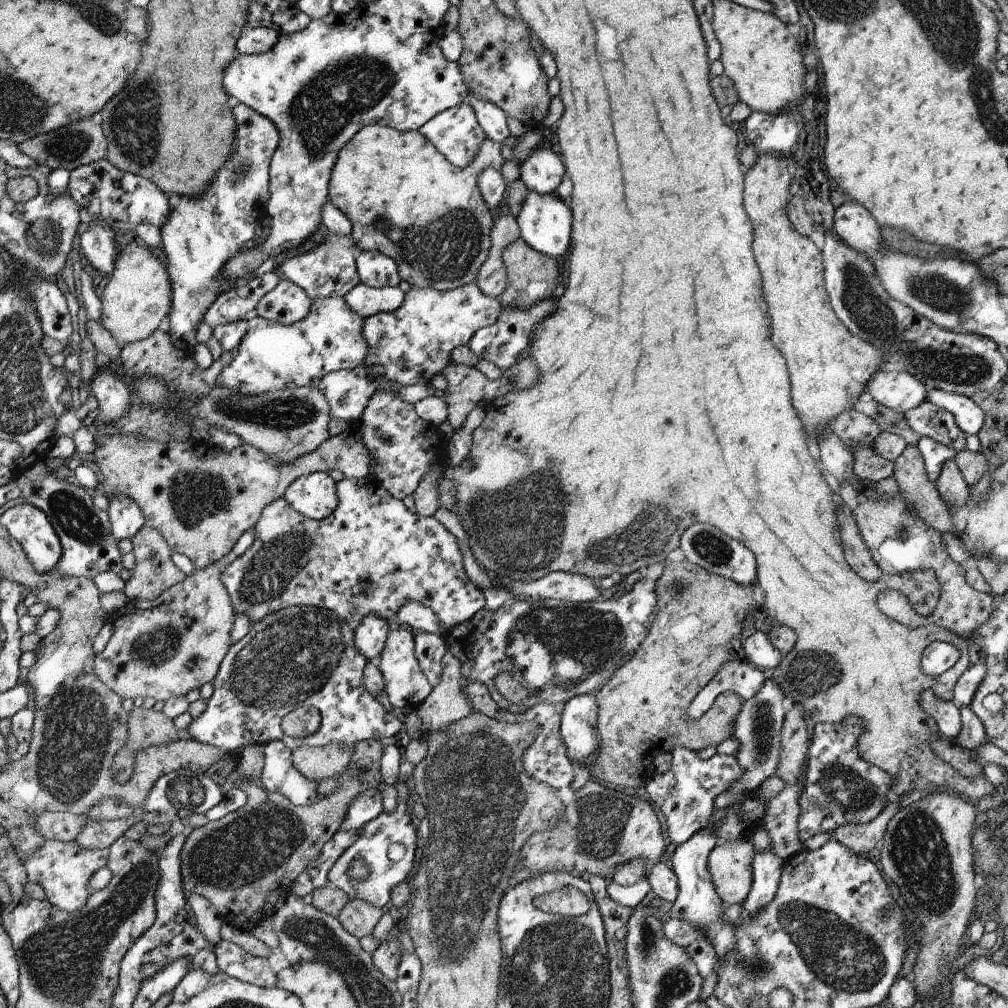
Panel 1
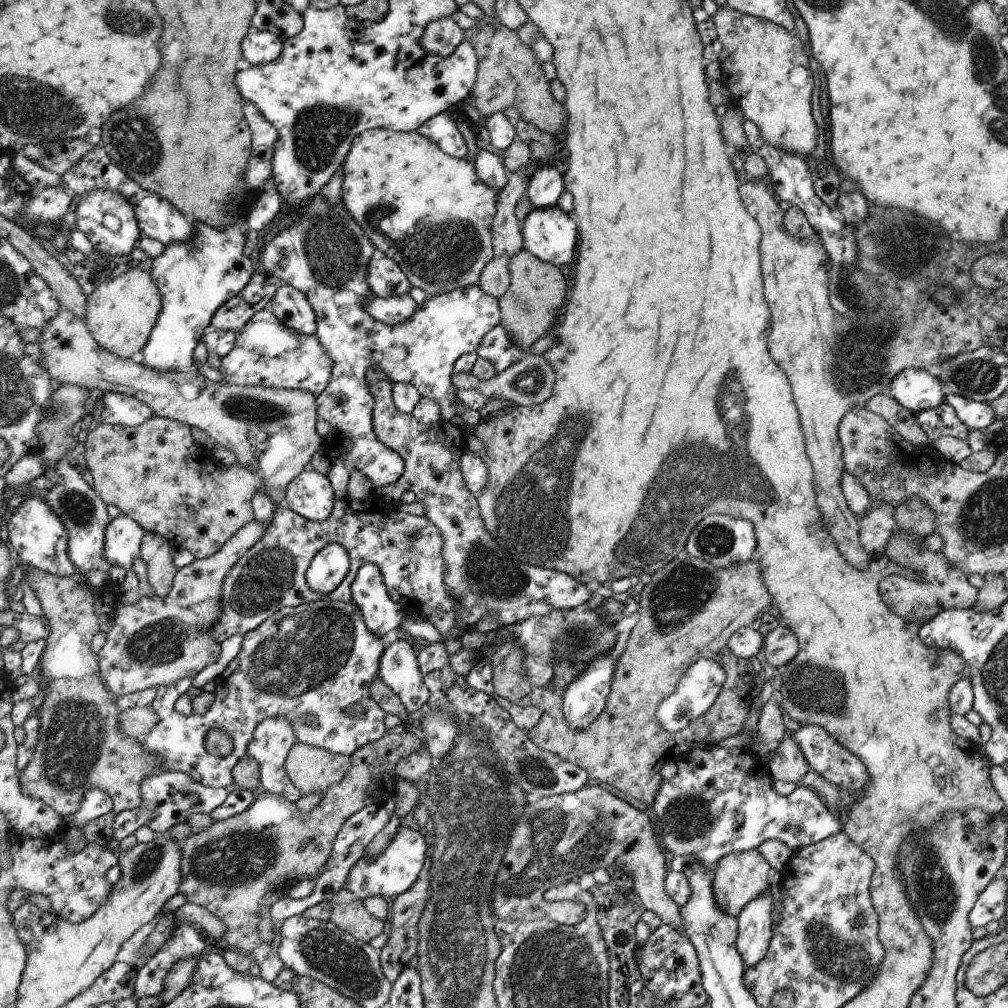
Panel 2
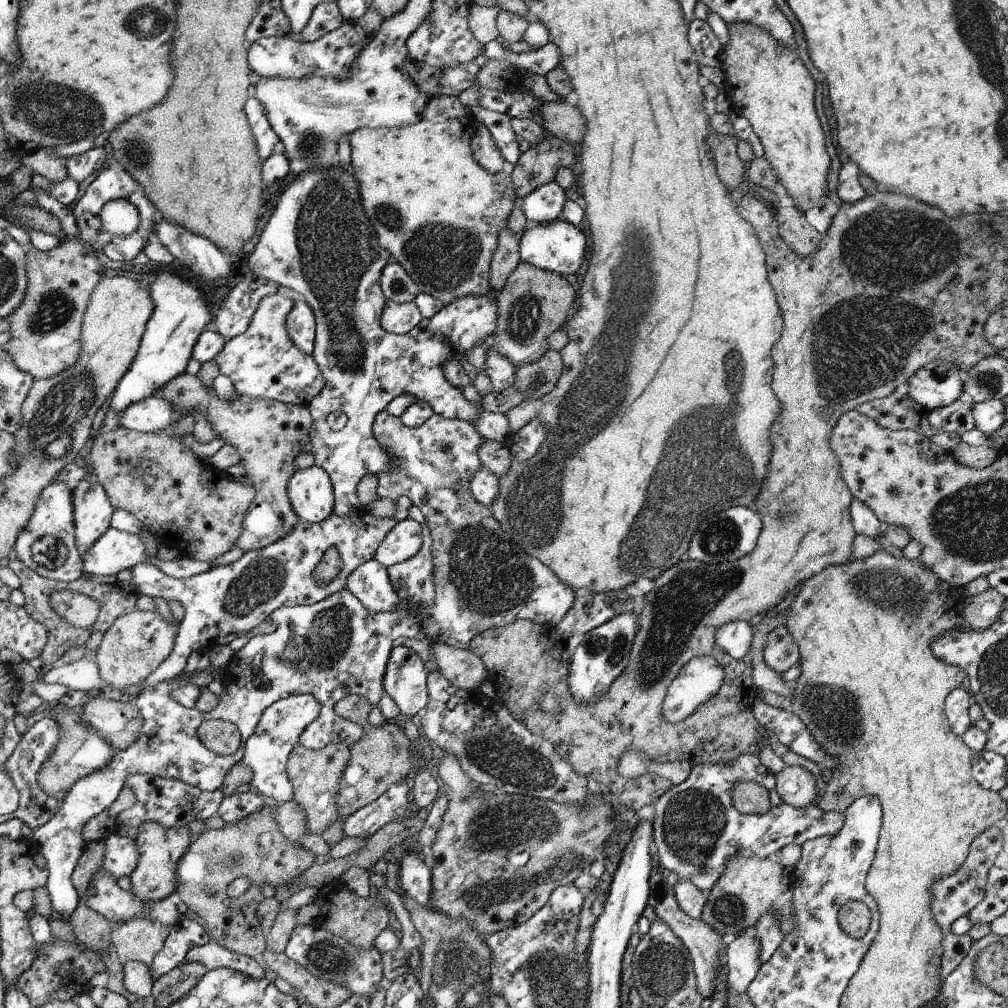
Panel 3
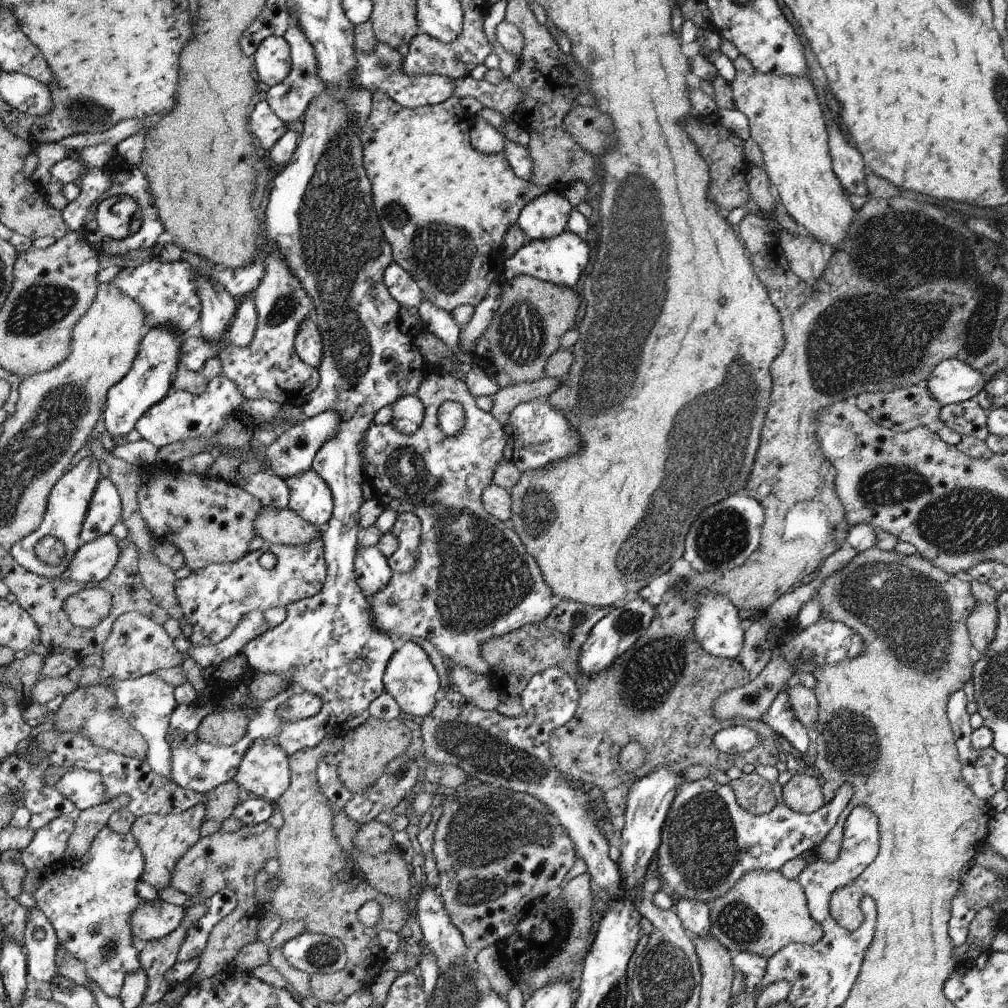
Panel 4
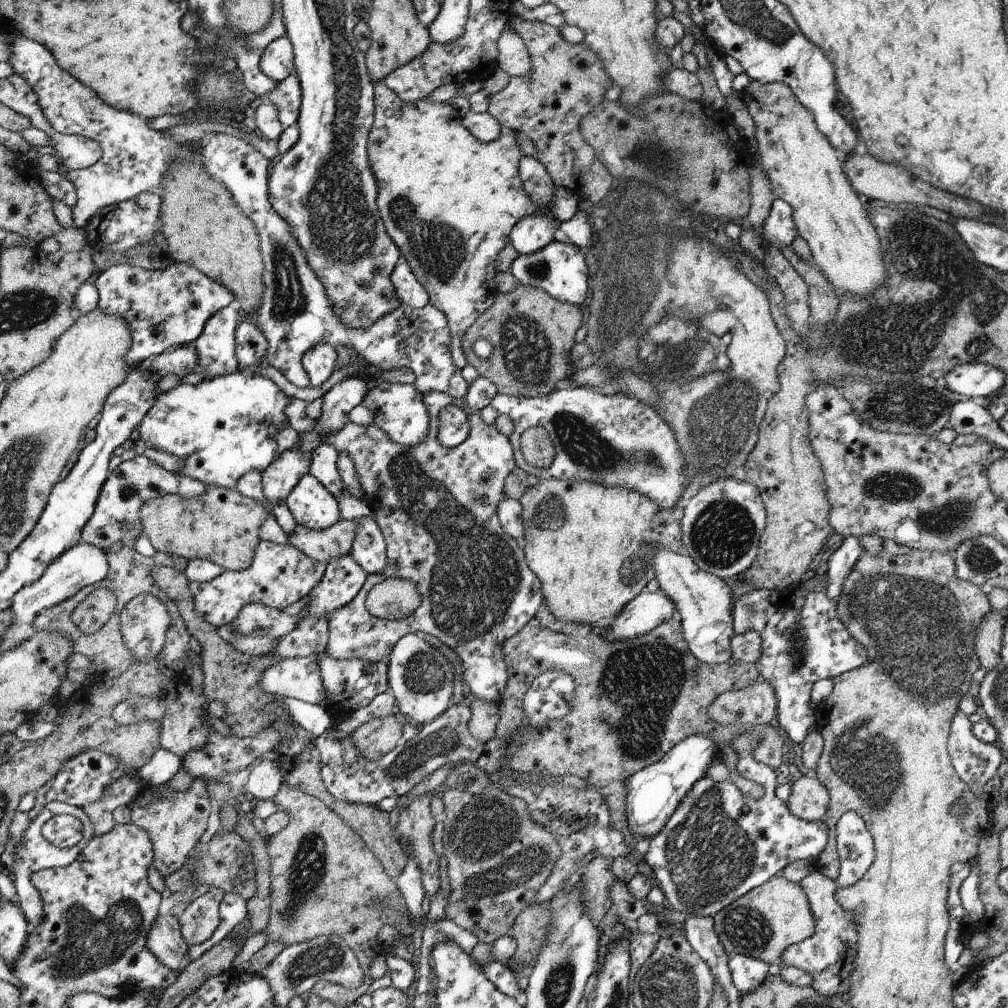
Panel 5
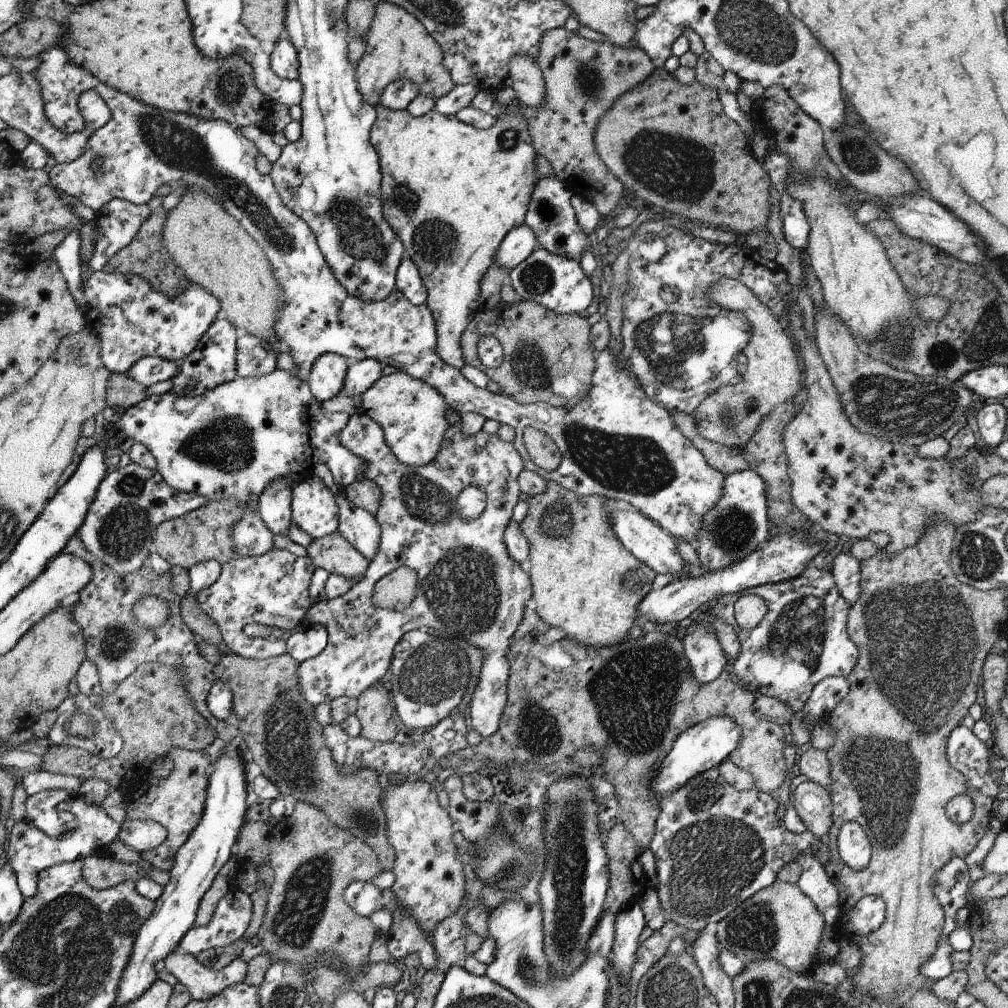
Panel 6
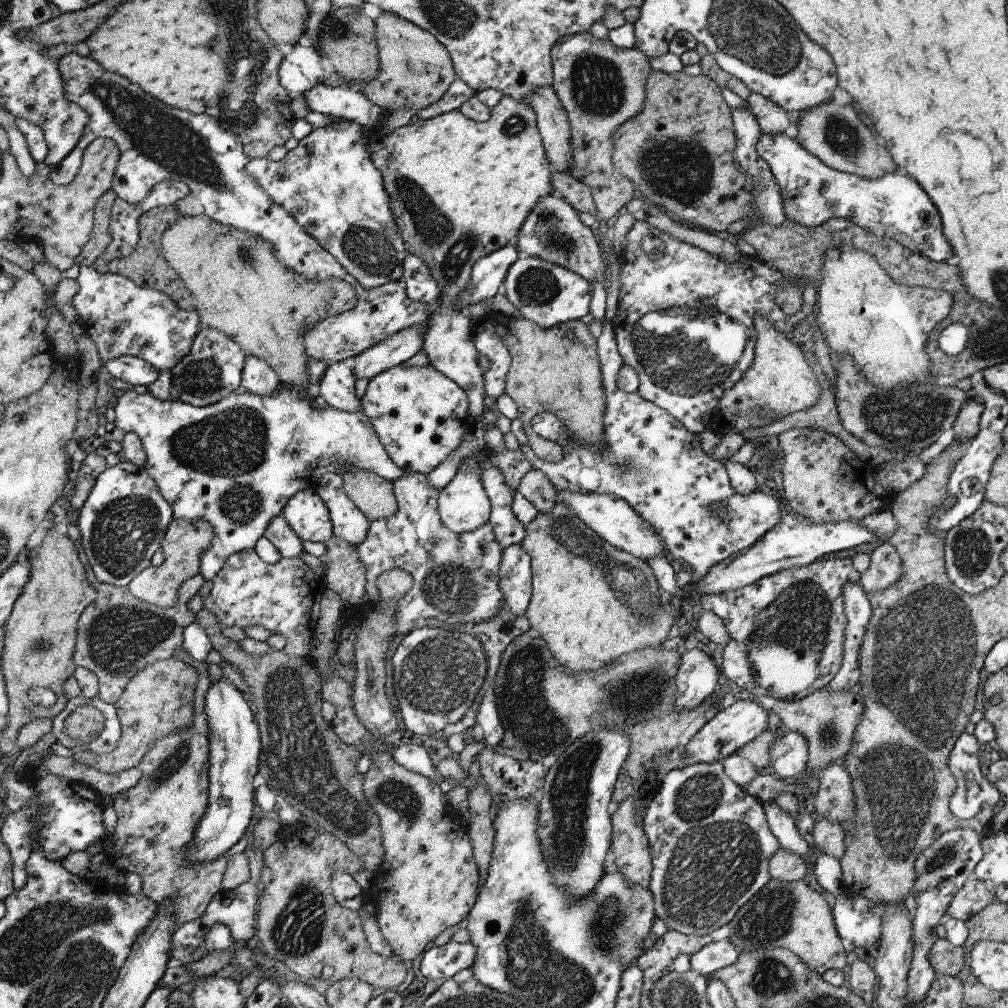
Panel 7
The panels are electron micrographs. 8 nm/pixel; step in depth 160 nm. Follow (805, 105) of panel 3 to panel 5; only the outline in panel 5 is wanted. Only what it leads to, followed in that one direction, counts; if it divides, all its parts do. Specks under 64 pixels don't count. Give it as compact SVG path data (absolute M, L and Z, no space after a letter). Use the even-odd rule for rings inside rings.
M751 79L742 91L748 112L755 122L757 158L769 176L772 190L780 203L788 203L793 212L799 235L808 242L814 264L820 268L838 294L866 296L872 294L886 278L882 264L881 242L869 219L869 208L854 189L844 170L840 152L832 146L826 135L815 123L814 113L808 109L787 84L776 81L760 83Z

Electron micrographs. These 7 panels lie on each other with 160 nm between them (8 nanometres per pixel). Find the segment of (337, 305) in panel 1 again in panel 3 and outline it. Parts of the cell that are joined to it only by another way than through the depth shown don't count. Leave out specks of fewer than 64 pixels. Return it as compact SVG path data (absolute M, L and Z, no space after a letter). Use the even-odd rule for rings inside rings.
M278 292L265 296L245 332L227 339L224 348L215 356L219 374L231 378L236 392L253 399L307 406L322 392L326 384L313 353L302 352L287 332L287 316L294 306L294 301Z

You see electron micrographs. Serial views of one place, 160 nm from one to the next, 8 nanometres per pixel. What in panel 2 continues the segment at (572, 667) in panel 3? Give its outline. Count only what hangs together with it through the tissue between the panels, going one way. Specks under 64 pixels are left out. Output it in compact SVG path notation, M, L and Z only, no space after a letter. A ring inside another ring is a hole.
M617 645L616 649L612 652L596 657L592 661L588 668L579 674L576 680L573 680L564 690L562 694L563 705L562 710L565 716L566 724L571 729L577 729L578 731L584 730L590 727L596 719L599 718L603 712L603 708L607 704L607 700L610 696L613 678L615 674L616 662L614 657L617 653L621 653L621 645Z

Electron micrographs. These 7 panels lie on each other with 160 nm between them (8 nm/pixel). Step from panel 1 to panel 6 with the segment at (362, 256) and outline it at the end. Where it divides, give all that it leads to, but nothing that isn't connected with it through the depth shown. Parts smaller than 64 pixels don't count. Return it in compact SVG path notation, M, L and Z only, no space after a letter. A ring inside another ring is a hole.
M405 254L396 276L396 290L400 291L412 304L421 305L427 301L427 288L422 274L413 260Z

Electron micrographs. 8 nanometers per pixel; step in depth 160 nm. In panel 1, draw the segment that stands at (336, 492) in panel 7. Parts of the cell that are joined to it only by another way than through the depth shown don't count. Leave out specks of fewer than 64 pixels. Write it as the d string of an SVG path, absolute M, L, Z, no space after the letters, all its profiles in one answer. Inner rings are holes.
M369 613L361 623L354 626L354 631L356 648L370 661L377 661L390 632L387 621L377 613Z

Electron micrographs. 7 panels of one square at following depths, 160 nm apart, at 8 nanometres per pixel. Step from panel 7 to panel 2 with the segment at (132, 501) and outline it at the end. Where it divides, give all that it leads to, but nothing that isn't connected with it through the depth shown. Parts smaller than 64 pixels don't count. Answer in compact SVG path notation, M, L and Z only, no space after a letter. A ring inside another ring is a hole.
M66 457L60 459L58 463L54 463L51 470L46 470L44 474L52 487L39 491L34 489L32 494L28 485L8 485L3 490L5 500L8 500L14 494L22 494L28 497L38 497L47 502L52 510L59 516L59 519L66 526L68 531L69 546L68 554L72 564L79 569L81 574L88 574L95 571L109 572L113 579L120 581L126 575L127 570L114 566L108 562L106 556L106 530L110 526L111 518L106 511L106 502L99 496L94 488L90 487L84 478L82 478L82 470L73 467Z

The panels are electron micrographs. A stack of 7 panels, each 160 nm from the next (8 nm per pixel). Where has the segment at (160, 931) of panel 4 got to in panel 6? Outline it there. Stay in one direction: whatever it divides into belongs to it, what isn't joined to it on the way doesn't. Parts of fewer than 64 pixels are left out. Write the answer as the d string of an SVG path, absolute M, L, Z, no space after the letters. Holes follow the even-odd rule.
M176 950L162 960L162 967L189 990L192 999L198 1000L219 995L228 987L242 982L247 975L247 962L240 957L215 971L202 965L195 955Z

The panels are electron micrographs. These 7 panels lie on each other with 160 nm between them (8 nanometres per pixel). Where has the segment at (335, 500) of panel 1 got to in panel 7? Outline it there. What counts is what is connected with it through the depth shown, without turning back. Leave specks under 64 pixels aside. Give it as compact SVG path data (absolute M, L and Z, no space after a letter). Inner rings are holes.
M312 488L294 495L283 508L282 514L303 541L325 543L334 535L331 511Z

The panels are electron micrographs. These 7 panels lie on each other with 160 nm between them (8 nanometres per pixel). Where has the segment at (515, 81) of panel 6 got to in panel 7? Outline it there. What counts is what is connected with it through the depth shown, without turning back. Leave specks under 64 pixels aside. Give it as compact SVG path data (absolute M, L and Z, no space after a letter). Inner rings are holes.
M552 85L540 87L531 96L530 105L538 116L539 132L553 169L569 173L571 130L568 117Z

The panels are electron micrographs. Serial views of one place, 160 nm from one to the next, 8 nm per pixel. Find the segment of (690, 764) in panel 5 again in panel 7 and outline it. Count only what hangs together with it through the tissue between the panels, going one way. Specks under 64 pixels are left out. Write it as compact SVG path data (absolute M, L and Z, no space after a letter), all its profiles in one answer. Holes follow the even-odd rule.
M738 695L738 700L733 705L716 712L685 744L685 753L692 760L690 764L722 761L723 758L735 754L744 744L748 744L763 730L768 729L769 713L770 711L764 710L754 696Z

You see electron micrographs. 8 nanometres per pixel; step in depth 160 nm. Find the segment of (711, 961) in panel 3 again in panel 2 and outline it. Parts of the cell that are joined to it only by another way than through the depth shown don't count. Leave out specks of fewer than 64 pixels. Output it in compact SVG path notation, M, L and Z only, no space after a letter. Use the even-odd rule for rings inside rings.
M586 784L574 792L542 797L535 803L528 803L506 841L507 852L492 888L493 911L503 921L546 920L558 926L581 923L587 912L583 902L550 901L544 898L545 893L553 886L570 881L570 878L616 864L632 876L632 890L638 894L645 910L652 910L665 925L685 934L680 907L665 891L664 848L657 830L644 811L599 785Z

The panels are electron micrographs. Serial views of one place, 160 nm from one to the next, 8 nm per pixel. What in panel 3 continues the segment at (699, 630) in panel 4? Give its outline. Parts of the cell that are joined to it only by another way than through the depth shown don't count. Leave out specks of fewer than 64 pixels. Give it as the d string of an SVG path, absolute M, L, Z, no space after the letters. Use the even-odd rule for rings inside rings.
M732 621L716 631L717 644L732 658L741 659L750 654L754 628L748 621Z

